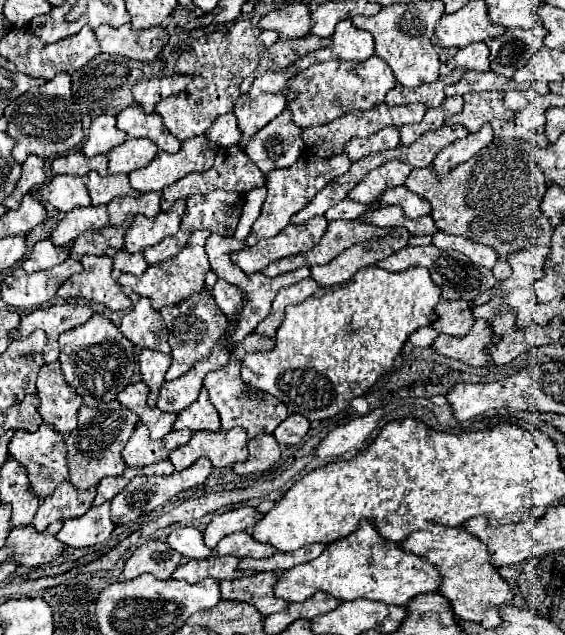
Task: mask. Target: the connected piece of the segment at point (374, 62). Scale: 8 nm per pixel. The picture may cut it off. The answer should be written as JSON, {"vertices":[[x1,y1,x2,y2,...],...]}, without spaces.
{"vertices":[[372,56,364,62,328,60,322,64,314,64,288,80,286,88,292,90,296,98,288,100,286,108,292,112,292,120,296,126,320,126,348,110,370,110,370,106,382,102,388,90,392,90,394,86,396,78,390,66,378,56]]}

